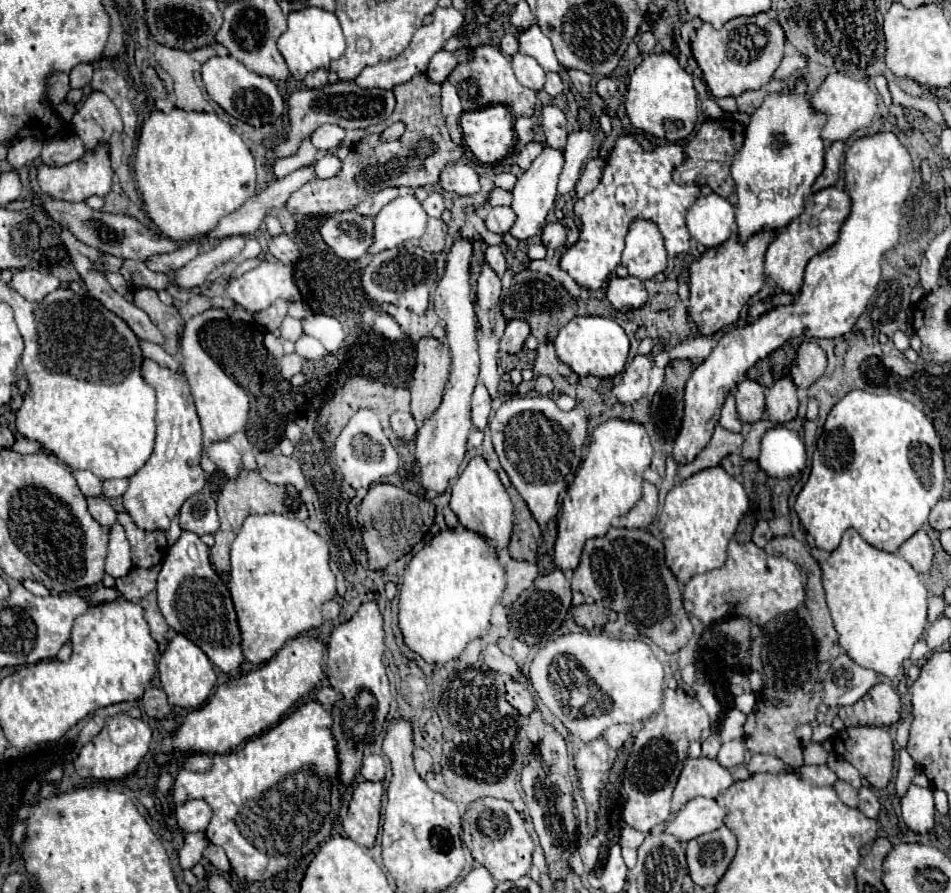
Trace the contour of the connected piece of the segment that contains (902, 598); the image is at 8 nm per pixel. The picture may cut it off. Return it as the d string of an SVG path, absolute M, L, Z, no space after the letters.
M848 528L842 536L840 546L828 556L826 562L822 562L822 584L844 652L862 668L870 668L886 678L898 676L904 662L910 658L912 646L922 638L926 628L928 592L918 572L906 560L870 546L854 528Z

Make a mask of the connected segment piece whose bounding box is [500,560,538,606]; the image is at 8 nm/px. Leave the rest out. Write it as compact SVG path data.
M508 560L506 564L506 574L508 574L508 584L502 596L502 604L510 606L538 576L538 568L532 562L520 562L520 560Z

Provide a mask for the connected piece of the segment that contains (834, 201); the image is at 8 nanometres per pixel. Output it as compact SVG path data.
M826 188L806 198L806 210L794 218L788 226L784 226L776 238L770 242L766 250L766 276L770 276L778 288L788 294L798 294L802 288L804 268L808 260L826 248L830 248L840 234L844 220L850 214L850 196L838 188Z

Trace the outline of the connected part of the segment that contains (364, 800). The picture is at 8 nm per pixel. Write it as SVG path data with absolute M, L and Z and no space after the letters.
M360 782L352 792L352 800L348 806L346 820L342 822L342 828L348 834L348 838L352 838L360 846L374 846L380 822L382 794L382 782Z

